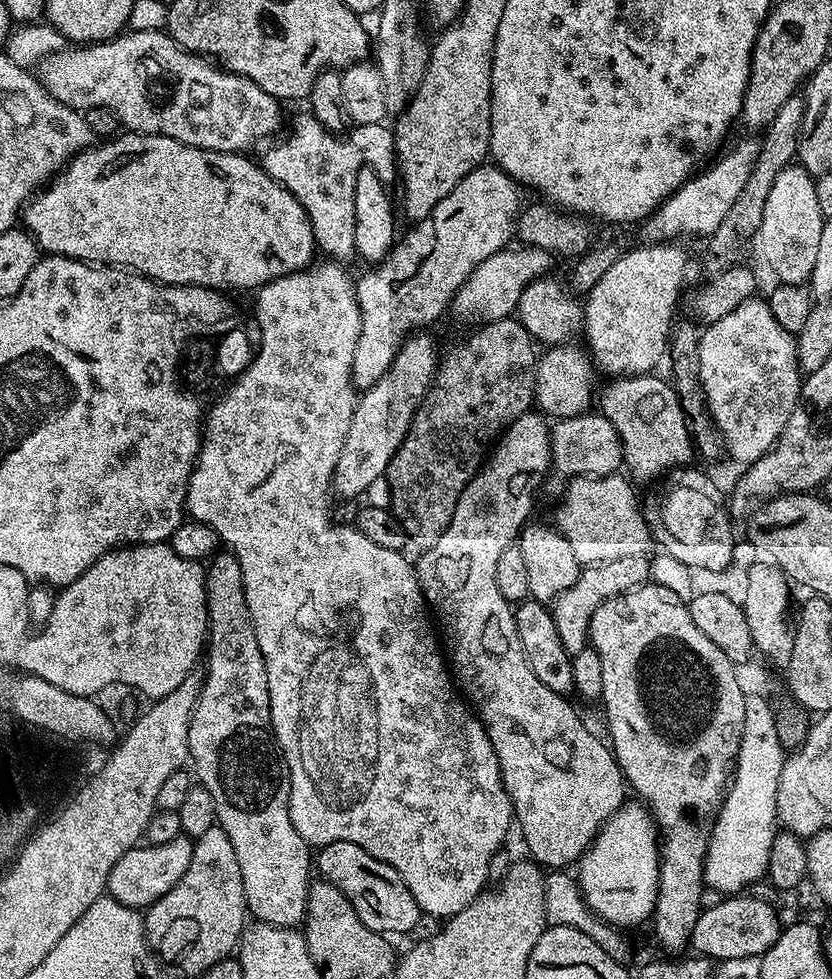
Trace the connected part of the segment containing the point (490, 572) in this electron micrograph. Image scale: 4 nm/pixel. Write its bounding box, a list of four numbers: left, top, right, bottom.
[414,411,626,870]

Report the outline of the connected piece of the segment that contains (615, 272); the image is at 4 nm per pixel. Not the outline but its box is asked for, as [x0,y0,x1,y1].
[583,243,688,377]

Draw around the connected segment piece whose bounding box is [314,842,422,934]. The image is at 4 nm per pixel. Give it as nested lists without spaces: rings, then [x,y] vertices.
[[[330,842],[315,853],[314,864],[323,879],[338,886],[338,890],[346,894],[358,918],[362,918],[362,922],[366,922],[370,930],[381,934],[408,932],[422,920],[418,902],[414,902],[414,894],[406,890],[406,882],[402,882],[398,870],[366,854],[362,846],[354,846],[354,842]]]

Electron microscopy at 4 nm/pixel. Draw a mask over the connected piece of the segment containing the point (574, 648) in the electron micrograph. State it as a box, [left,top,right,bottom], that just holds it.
[550,555,649,656]

